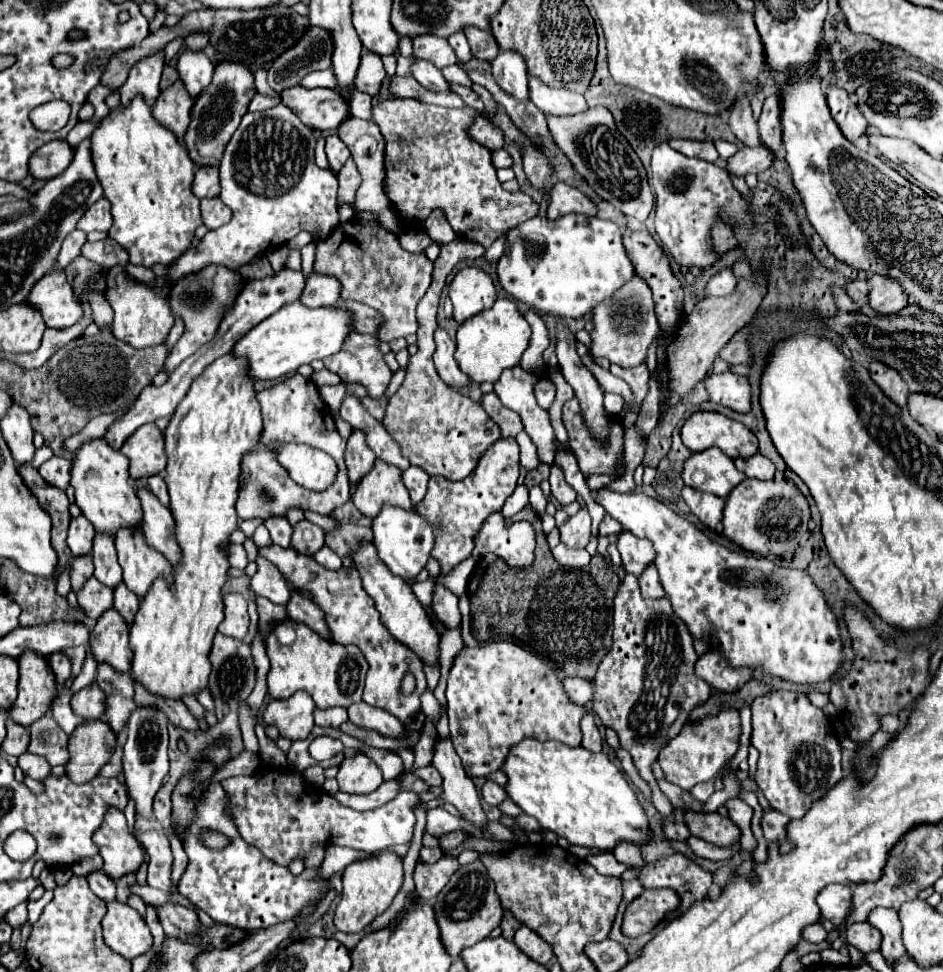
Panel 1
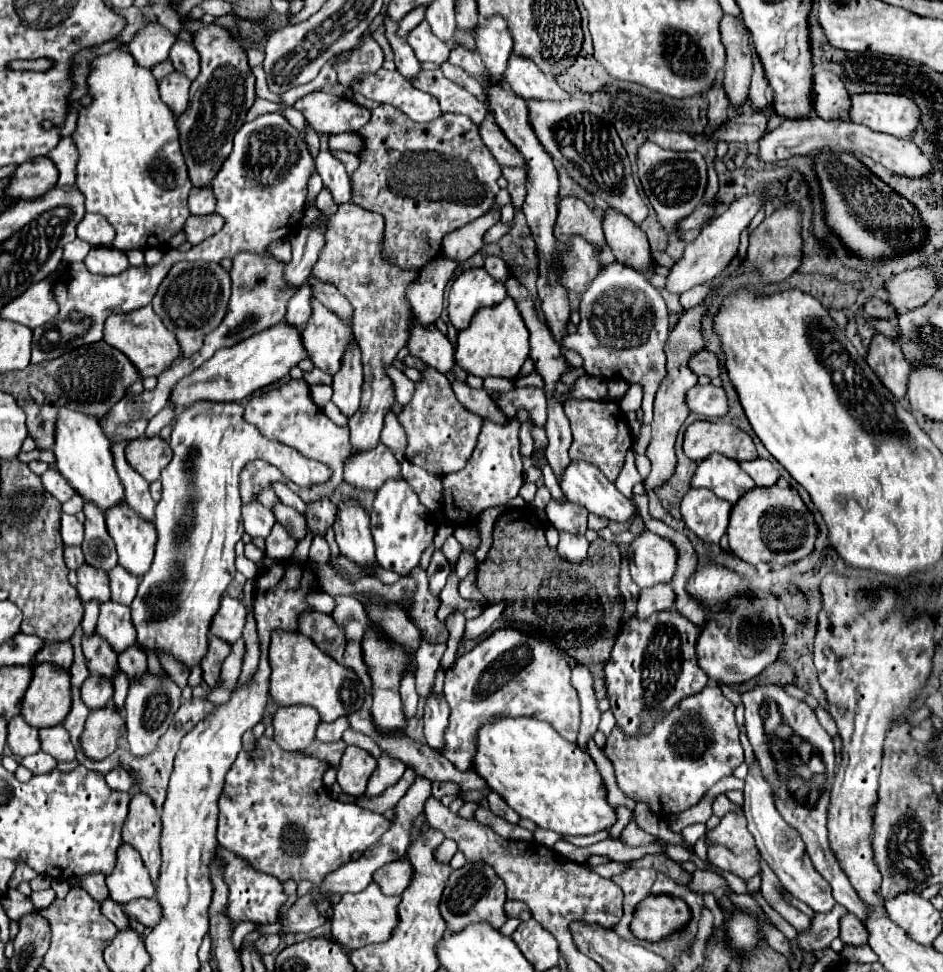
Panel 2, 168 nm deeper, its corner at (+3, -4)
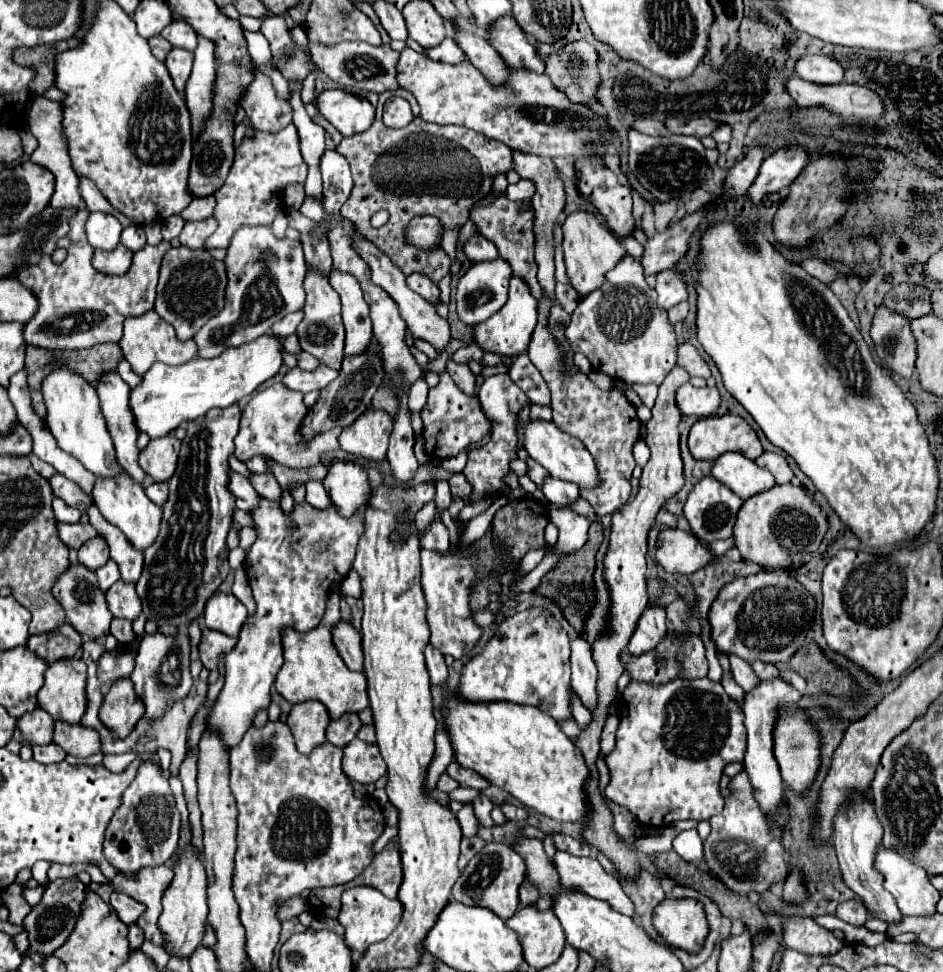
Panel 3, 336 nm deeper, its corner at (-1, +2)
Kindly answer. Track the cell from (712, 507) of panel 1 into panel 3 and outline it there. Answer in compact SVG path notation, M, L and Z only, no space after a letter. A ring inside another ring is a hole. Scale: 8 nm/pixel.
M704 477L702 481L698 481L698 485L692 487L688 501L684 505L684 517L688 519L698 539L702 539L704 543L712 543L716 539L732 537L732 527L734 527L740 505L742 505L742 499L734 495L726 485L718 483L714 477Z

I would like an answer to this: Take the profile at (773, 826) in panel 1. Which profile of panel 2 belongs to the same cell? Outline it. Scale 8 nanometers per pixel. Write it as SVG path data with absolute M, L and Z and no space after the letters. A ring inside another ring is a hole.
M754 761L754 765L748 769L742 809L744 809L744 815L748 819L748 829L756 839L756 845L758 845L758 851L760 851L762 859L772 867L772 871L778 875L780 883L786 887L786 891L792 893L796 899L804 901L816 913L830 911L830 907L836 905L834 897L830 895L830 885L814 869L814 865L812 865L812 861L810 861L810 857L808 857L808 853L804 849L804 843L800 839L800 835L794 831L794 827L786 825L782 815L778 813L778 809L774 805L772 787L762 777L758 761Z

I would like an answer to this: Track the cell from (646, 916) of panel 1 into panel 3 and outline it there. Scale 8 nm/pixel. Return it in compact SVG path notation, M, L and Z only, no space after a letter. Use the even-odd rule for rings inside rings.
M668 899L654 909L654 927L672 947L696 953L706 935L708 921L704 907L694 899Z

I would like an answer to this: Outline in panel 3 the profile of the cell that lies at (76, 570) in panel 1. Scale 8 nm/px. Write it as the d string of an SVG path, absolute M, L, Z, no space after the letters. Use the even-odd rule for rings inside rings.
M58 523L58 531L60 531L60 539L70 547L70 549L76 549L76 547L82 547L82 543L86 543L88 539L96 537L98 531L90 525L90 523L74 523L74 525L64 525L64 523Z

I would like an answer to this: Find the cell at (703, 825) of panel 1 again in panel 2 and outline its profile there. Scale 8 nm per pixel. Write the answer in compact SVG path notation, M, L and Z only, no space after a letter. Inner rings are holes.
M728 813L720 819L718 827L706 833L708 837L708 861L714 863L720 871L728 871L738 875L742 881L750 881L754 875L760 875L760 853L756 849L756 843L746 829L746 817L740 813Z

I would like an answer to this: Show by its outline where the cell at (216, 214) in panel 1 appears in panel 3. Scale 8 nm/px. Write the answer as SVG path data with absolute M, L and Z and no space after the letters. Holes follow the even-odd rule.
M214 217L206 219L206 221L186 221L182 233L180 233L180 243L190 247L190 249L202 249L204 241L216 231L218 223L214 221Z

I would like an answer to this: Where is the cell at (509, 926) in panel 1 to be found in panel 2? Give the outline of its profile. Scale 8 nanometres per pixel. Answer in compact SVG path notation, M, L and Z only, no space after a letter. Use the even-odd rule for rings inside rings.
M508 901L506 903L506 915L508 917L518 917L522 921L528 921L532 915L530 915L530 909L526 903L522 901Z

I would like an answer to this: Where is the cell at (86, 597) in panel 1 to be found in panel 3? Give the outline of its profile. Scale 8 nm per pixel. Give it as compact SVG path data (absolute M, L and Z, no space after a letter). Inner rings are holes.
M94 537L90 541L86 541L80 549L78 549L78 561L82 565L86 565L90 571L100 569L102 565L106 565L106 561L110 559L108 555L108 545L106 541L102 541L100 537Z

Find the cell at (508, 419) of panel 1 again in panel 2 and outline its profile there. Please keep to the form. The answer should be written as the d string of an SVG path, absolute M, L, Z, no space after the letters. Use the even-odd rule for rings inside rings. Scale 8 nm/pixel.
M460 379L452 381L452 389L454 389L456 399L468 411L478 413L480 417L498 419L498 407L494 407L494 403L490 403L490 393L486 389L472 389L464 381L460 381Z

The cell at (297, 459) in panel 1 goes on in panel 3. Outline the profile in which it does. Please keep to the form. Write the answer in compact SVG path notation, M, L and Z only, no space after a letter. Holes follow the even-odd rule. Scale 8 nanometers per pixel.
M230 405L230 409L210 409L206 417L188 421L178 467L168 481L170 497L162 507L160 535L154 545L144 551L144 571L136 583L142 613L148 621L172 625L192 623L204 613L208 599L230 571L226 535L234 525L236 505L226 481L230 477L228 459L234 455L238 427L238 405Z

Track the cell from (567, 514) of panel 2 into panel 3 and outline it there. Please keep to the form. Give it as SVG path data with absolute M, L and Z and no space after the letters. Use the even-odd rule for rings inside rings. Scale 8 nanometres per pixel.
M554 477L544 481L542 493L546 495L546 499L550 503L556 503L556 505L562 505L562 507L580 499L580 489L574 483L560 481L560 479L554 479Z

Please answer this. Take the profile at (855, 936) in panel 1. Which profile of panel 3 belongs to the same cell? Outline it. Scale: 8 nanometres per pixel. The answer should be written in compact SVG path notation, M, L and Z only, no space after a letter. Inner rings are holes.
M850 899L850 901L844 901L844 903L840 903L838 905L838 909L836 909L836 915L842 919L842 921L846 921L846 923L850 923L850 925L854 925L854 927L862 927L864 923L866 923L866 909L864 909L864 905L858 901L858 899Z

